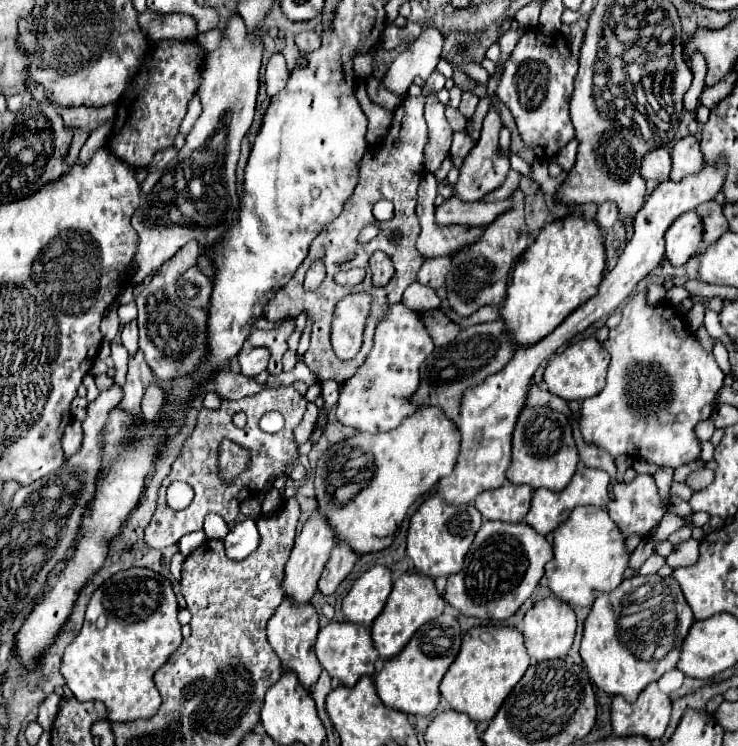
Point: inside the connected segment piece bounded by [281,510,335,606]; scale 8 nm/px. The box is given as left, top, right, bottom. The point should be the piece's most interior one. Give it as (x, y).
(312, 548)

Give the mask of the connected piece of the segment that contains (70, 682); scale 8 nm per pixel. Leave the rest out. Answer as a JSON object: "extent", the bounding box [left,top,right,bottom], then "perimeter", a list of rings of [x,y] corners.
{"extent":[61,568,183,722],"perimeter":[[[129,568],[105,580],[89,600],[81,632],[63,654],[61,674],[75,698],[103,702],[111,722],[155,716],[161,696],[153,674],[183,640],[177,612],[171,582],[149,568]]]}

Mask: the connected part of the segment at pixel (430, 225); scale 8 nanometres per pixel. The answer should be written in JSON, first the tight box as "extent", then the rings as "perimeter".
{"extent":[417,174,483,258],"perimeter":[[[423,174],[419,184],[417,216],[419,216],[419,238],[417,250],[423,258],[451,256],[461,246],[467,246],[479,238],[483,228],[475,226],[439,226],[435,222],[435,206],[431,206],[431,194],[437,194],[437,180],[433,174]]]}

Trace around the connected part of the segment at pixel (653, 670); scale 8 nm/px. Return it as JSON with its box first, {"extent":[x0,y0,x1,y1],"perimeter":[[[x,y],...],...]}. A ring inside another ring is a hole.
{"extent":[579,576,693,702],"perimeter":[[[631,576],[611,592],[599,592],[585,620],[579,654],[593,684],[635,702],[647,684],[679,662],[681,644],[693,624],[693,612],[673,576]]]}

